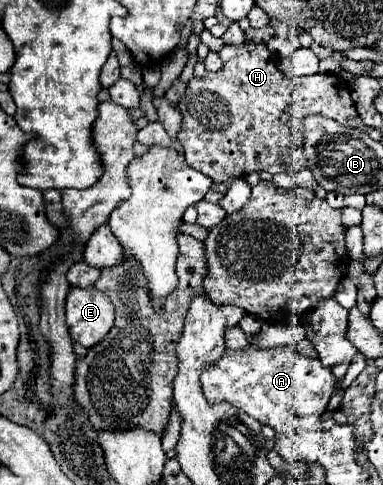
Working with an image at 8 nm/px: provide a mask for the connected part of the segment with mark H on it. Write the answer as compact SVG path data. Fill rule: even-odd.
M244 42L240 46L224 46L220 50L220 58L224 62L222 70L218 72L206 72L202 80L192 78L188 82L186 94L178 104L178 110L182 114L182 128L178 132L178 142L184 148L186 164L204 172L214 182L224 182L234 176L244 176L256 170L266 170L270 174L287 172L295 182L316 182L308 160L304 156L304 128L302 118L296 122L290 122L288 106L292 102L292 78L286 78L286 74L278 68L278 56L272 54L266 44L256 42ZM302 132L302 150L292 150L292 134Z

